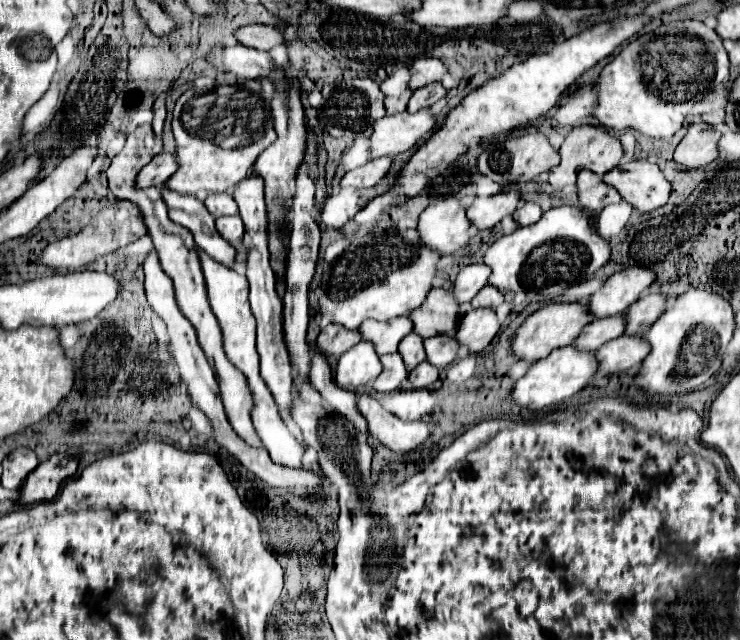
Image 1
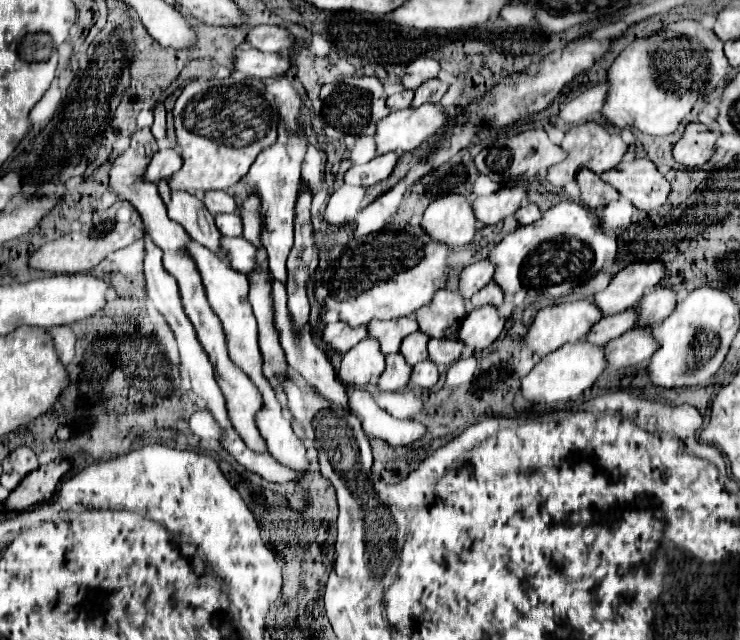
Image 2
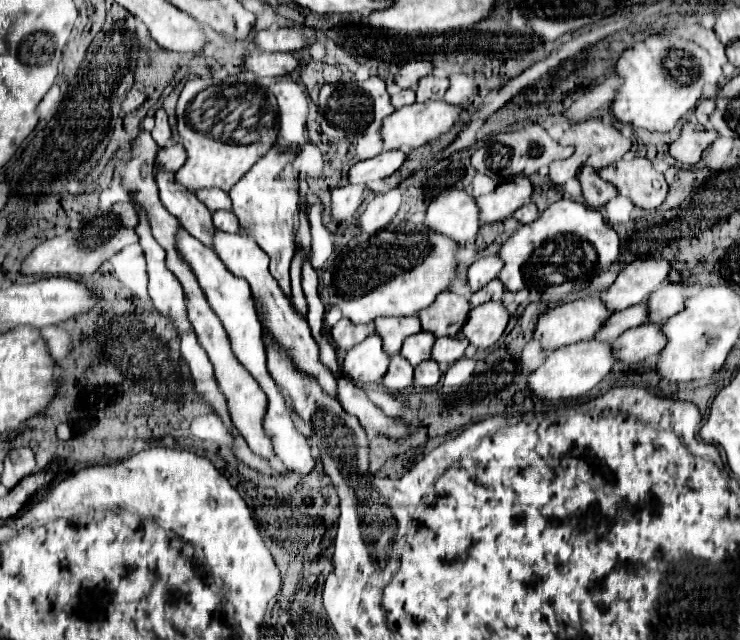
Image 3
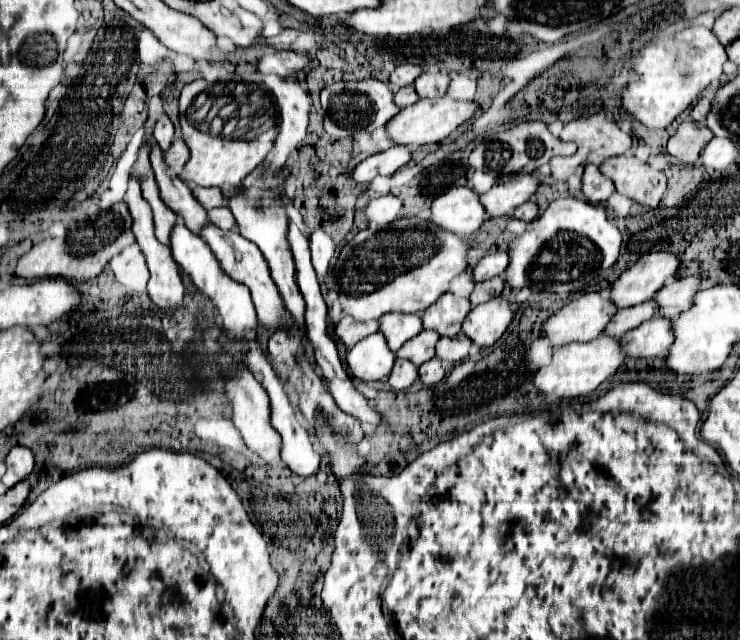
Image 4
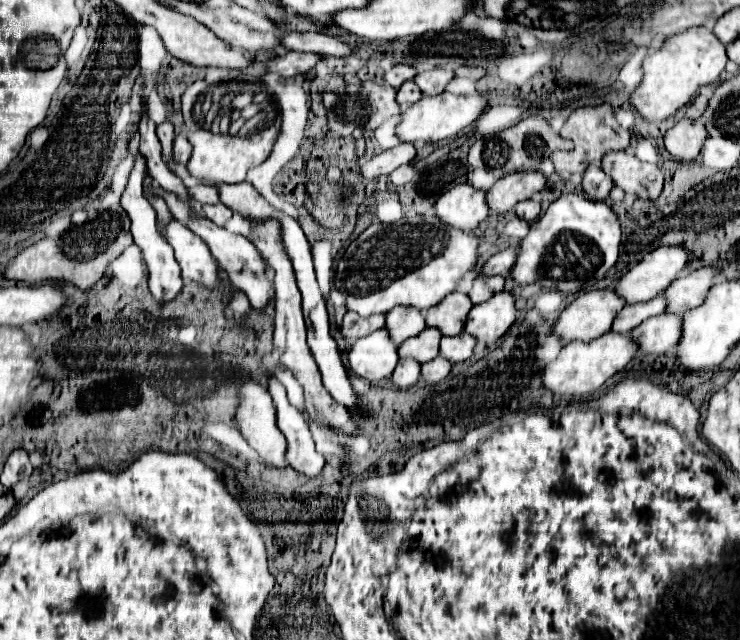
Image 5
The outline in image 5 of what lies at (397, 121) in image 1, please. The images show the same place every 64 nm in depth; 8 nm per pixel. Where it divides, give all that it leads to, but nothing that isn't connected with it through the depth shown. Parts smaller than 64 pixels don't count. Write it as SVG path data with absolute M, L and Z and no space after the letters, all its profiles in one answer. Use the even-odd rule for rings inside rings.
M440 94L440 96L424 96L420 102L410 106L404 114L402 120L396 124L396 136L400 142L410 142L416 146L422 146L426 142L440 142L450 136L456 136L462 128L470 126L484 110L486 98L476 94L476 96L454 96L454 94Z

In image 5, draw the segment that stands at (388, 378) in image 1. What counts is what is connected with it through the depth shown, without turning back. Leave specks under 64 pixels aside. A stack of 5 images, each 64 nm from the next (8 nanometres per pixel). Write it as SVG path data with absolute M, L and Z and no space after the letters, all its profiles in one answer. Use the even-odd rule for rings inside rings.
M402 358L392 374L392 384L394 388L410 388L418 382L418 376L420 376L420 364L416 364L416 360Z

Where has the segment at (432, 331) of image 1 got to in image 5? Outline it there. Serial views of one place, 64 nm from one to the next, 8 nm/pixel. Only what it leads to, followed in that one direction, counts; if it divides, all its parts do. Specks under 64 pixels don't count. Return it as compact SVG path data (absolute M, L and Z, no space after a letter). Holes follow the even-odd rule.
M448 294L440 304L428 308L426 326L438 328L444 336L458 336L464 330L464 322L470 310L472 302L466 294Z

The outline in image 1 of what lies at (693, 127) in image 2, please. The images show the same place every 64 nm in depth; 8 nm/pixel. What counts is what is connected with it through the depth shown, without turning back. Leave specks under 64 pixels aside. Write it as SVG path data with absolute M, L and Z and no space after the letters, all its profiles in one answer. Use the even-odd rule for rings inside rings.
M692 124L674 152L674 160L688 168L702 168L716 160L722 132L710 124Z

